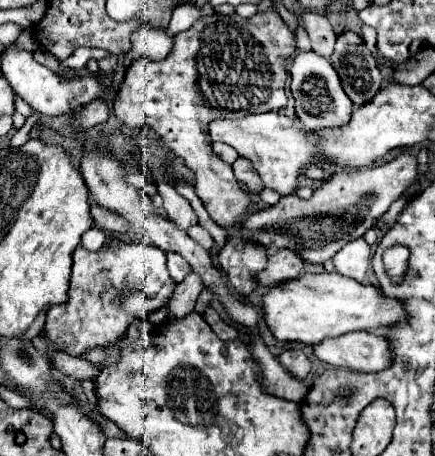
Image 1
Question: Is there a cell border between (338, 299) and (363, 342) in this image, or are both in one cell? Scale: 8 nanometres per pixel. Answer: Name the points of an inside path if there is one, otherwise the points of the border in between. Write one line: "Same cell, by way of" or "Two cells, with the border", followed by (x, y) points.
Two cells, with the border (314, 346), (318, 342), (324, 341), (327, 337), (340, 337), (345, 335), (345, 333), (353, 331), (386, 334)

